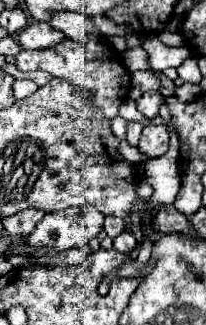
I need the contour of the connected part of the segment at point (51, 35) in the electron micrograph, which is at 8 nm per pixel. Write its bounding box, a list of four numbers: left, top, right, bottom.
[16,21,66,49]

